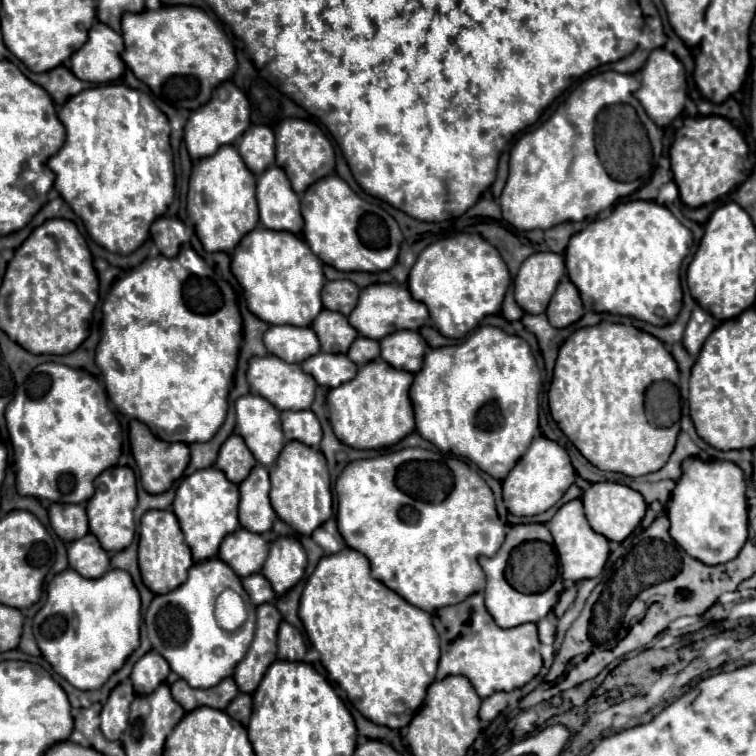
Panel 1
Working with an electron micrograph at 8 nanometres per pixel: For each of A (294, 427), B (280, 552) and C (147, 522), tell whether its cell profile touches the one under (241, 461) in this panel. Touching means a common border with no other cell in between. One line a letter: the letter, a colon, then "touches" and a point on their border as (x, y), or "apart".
A: apart
B: apart
C: apart

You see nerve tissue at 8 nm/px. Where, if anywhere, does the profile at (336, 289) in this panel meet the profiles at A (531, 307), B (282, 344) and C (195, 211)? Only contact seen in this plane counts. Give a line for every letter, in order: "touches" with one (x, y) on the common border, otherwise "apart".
A: apart
B: apart
C: apart

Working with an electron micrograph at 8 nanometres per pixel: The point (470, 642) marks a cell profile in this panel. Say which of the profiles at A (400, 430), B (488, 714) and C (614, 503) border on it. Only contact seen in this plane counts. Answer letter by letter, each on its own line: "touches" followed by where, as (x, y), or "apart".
A: apart
B: touches (495, 692)
C: apart

